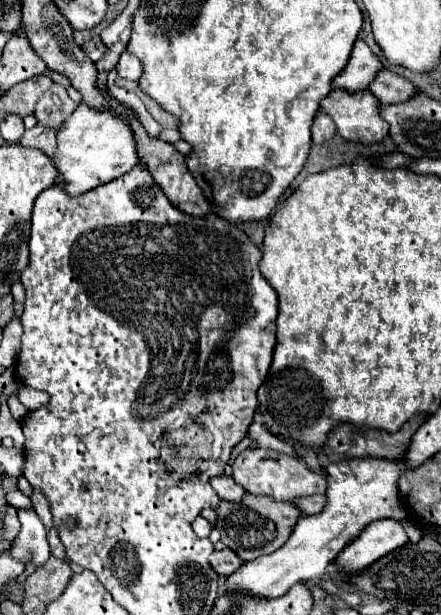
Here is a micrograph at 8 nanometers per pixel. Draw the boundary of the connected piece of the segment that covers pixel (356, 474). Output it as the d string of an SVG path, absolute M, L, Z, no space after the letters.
M354 458L354 460L342 460L342 462L328 464L326 472L328 472L328 488L326 488L326 506L324 506L324 510L320 514L314 514L314 516L302 516L300 522L296 524L292 536L288 538L288 542L280 550L276 550L268 556L260 556L252 562L246 562L244 566L240 566L240 570L230 574L226 578L226 590L246 592L246 594L262 596L262 598L284 596L288 592L288 588L294 586L298 580L318 580L318 578L322 578L326 574L328 564L370 522L382 520L382 518L394 518L394 520L404 520L406 518L404 502L402 502L402 498L396 490L396 480L404 472L404 466L400 466L398 462L388 462L388 460L378 460L378 458Z

